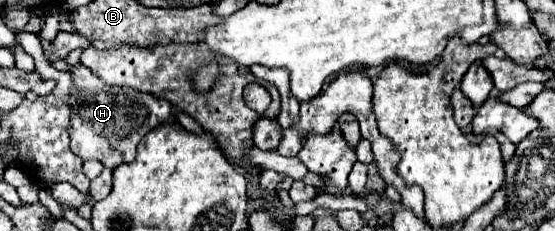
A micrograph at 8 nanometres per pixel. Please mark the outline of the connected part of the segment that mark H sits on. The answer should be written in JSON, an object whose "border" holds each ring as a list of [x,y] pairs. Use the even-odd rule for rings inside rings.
{"border":[[[69,66],[67,72],[73,76],[73,90],[71,90],[71,106],[73,106],[73,128],[71,132],[71,150],[81,156],[83,160],[99,160],[105,168],[117,168],[121,164],[129,164],[135,160],[135,148],[139,144],[139,140],[151,132],[153,128],[161,126],[161,124],[173,124],[177,122],[175,114],[173,114],[173,106],[165,100],[153,98],[149,94],[141,94],[137,90],[125,90],[119,86],[107,86],[105,82],[101,82],[101,78],[97,78],[89,68],[85,66]]]}

